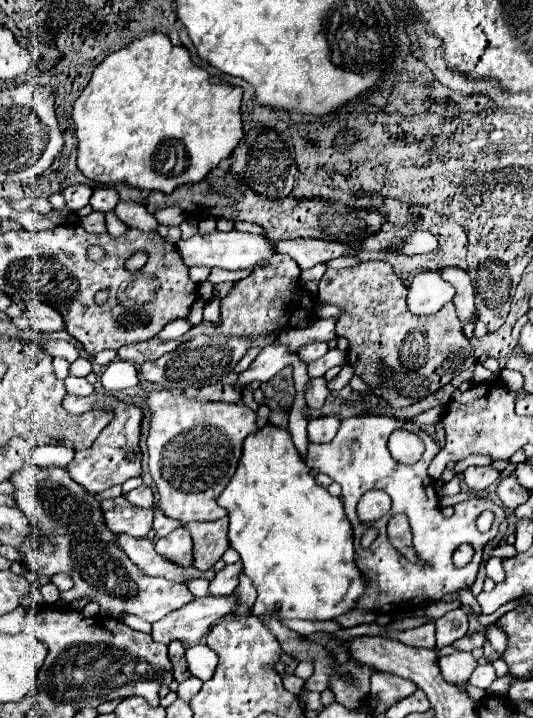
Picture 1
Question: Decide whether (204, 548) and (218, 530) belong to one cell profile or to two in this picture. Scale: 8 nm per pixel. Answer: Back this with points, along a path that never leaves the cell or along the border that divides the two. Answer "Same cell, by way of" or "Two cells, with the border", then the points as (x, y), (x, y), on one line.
Same cell, by way of (211, 539)

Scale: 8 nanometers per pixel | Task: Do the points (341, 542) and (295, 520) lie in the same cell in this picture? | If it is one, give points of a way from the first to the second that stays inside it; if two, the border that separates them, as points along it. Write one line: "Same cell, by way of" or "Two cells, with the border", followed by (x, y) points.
Same cell, by way of (318, 523)

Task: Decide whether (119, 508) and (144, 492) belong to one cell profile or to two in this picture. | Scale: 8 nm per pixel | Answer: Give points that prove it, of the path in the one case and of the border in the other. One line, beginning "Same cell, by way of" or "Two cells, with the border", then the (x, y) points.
Two cells, with the border (124, 497), (130, 504), (133, 504), (134, 506), (145, 509), (152, 509)

